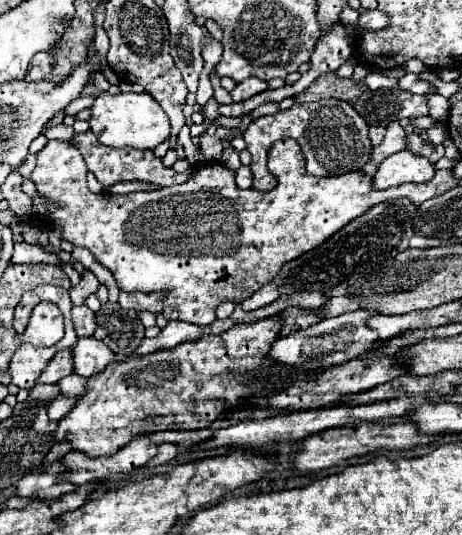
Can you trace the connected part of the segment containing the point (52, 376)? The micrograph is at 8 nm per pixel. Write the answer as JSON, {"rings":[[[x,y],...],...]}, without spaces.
{"rings":[[[60,350],[50,364],[46,364],[46,368],[42,370],[42,376],[38,376],[38,384],[54,384],[60,378],[72,374],[72,358],[70,358],[70,350]]]}

